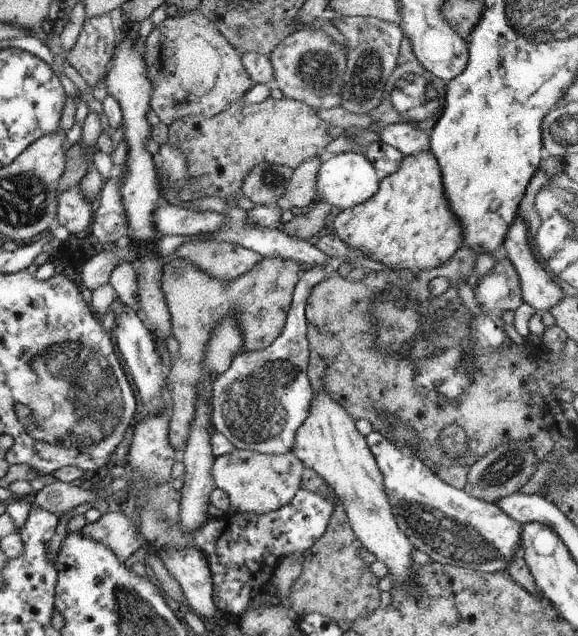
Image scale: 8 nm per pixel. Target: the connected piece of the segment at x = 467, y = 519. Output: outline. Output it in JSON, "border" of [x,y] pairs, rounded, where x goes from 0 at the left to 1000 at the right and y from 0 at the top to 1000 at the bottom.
{"border":[[[652,676],[640,681],[631,690],[663,747],[666,770],[690,829],[706,843],[706,849],[720,865],[737,869],[747,882],[761,887],[777,887],[789,893],[815,893],[817,896],[834,895],[836,899],[844,901],[863,896],[877,898],[891,874],[898,868],[903,869],[905,827],[884,816],[858,791],[820,783],[808,769],[792,770],[773,763],[727,720],[689,706],[682,697]]]}

